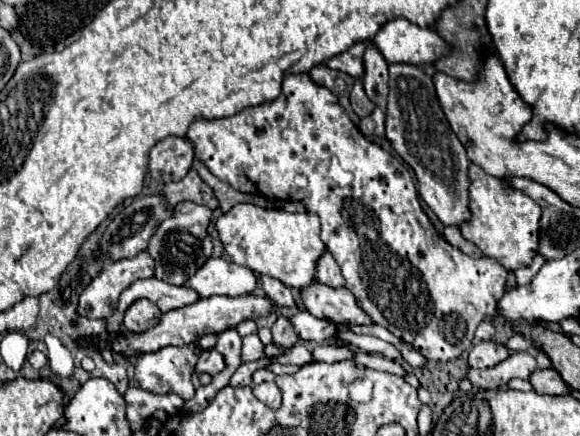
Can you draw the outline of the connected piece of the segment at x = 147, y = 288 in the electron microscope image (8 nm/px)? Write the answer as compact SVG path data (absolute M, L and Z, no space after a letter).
M157 278L135 280L119 296L117 310L125 312L139 298L147 298L153 304L157 304L157 308L161 312L169 312L169 310L175 310L175 308L181 308L181 306L189 306L189 304L197 302L201 296L197 296L197 292L193 292L193 288L171 286L171 284L165 284L163 280L157 280Z

